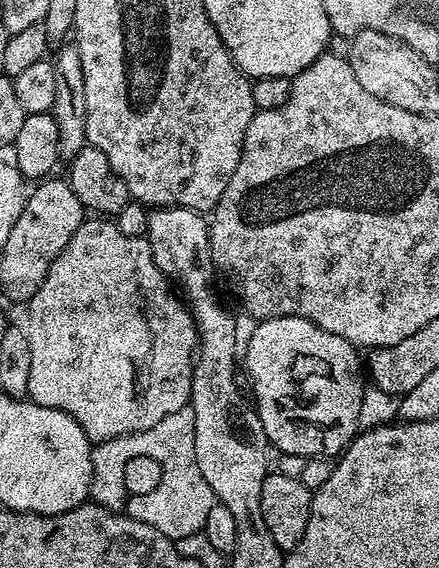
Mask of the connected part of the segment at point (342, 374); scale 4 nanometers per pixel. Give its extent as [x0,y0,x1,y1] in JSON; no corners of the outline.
[246,317,366,457]

